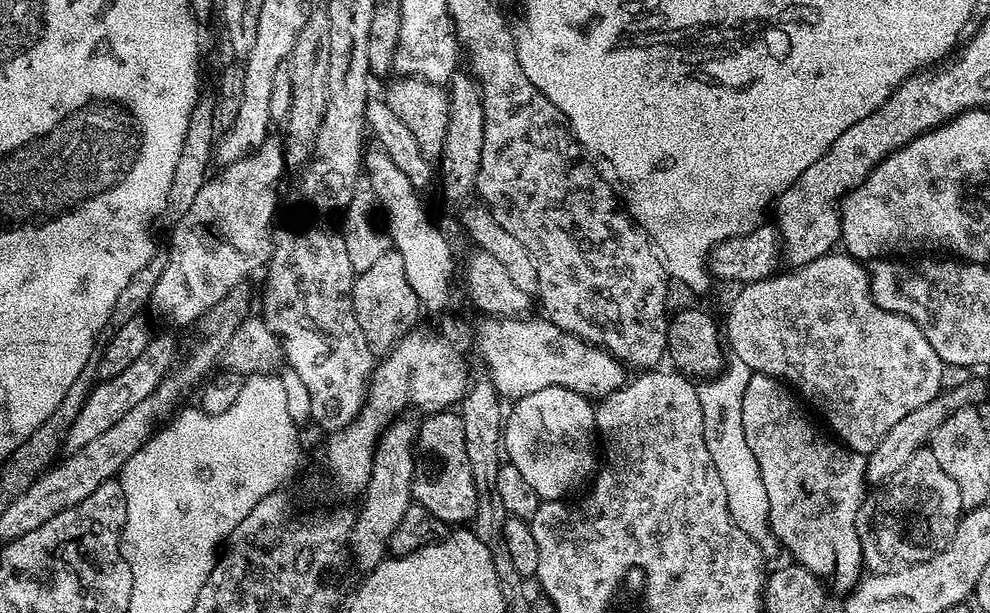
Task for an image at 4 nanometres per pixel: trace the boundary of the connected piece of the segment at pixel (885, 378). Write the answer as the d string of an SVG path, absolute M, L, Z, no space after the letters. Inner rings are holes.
M829 254L809 264L793 267L788 270L792 272L784 272L781 276L772 274L766 280L745 283L739 289L741 292L733 298L732 305L728 308L728 321L725 323L723 321L722 328L726 333L727 347L735 359L746 362L746 366L752 369L753 373L775 376L788 386L793 384L824 415L825 422L841 436L836 435L848 448L867 454L874 450L874 446L878 446L878 442L882 442L882 438L886 438L886 430L894 427L901 418L906 418L906 414L910 414L910 410L918 410L918 406L926 406L926 402L930 402L935 396L940 395L942 391L940 383L944 380L946 365L943 360L938 358L934 346L930 346L930 342L926 342L926 334L922 334L922 330L918 330L918 326L913 320L907 320L905 316L899 316L890 310L882 310L882 306L878 306L874 302L870 291L870 276L865 265L855 256L836 255Z

